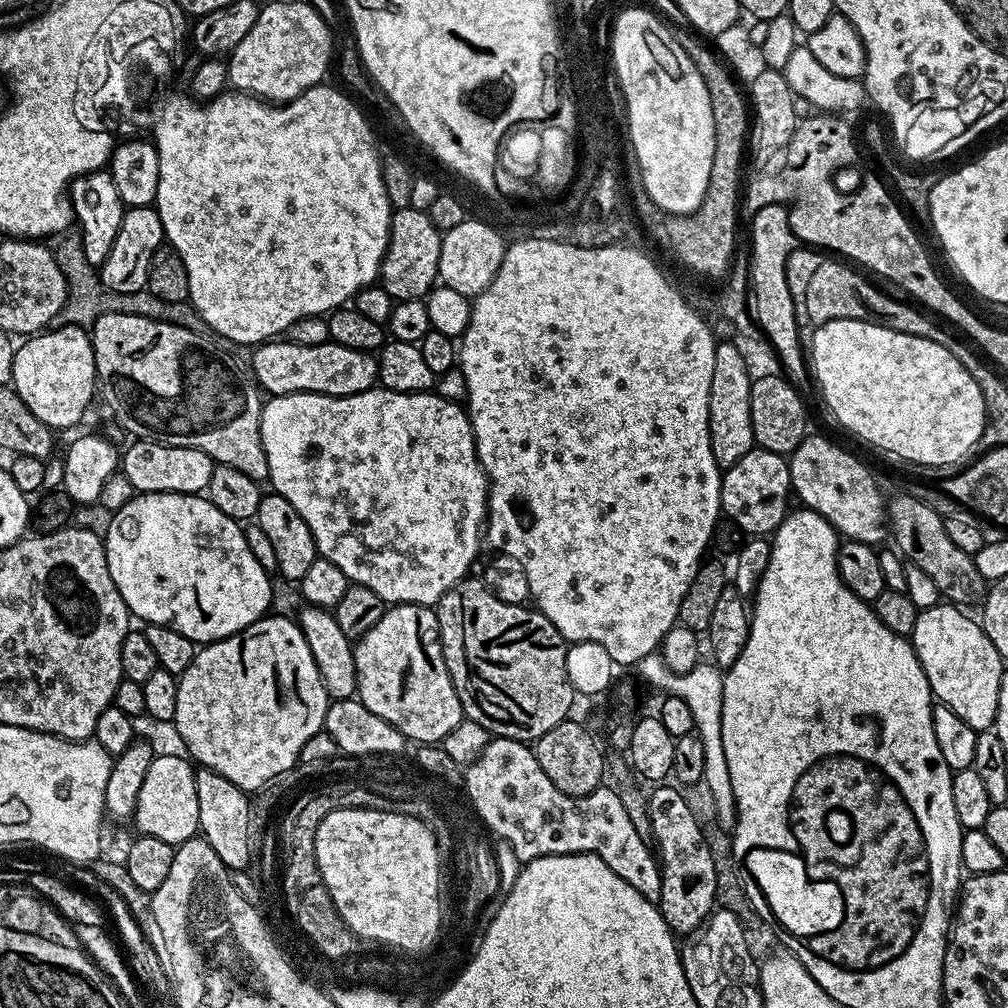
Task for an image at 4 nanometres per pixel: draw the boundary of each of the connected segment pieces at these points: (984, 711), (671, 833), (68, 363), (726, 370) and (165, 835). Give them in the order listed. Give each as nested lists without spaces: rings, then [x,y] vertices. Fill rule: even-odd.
[[[941,602],[933,608],[923,609],[918,622],[914,622],[910,637],[912,648],[916,651],[918,662],[930,682],[933,697],[939,703],[950,706],[950,710],[954,710],[954,714],[958,714],[958,718],[962,718],[962,722],[966,722],[971,728],[988,730],[996,722],[1000,683],[1006,675],[1005,661],[998,654],[998,650],[994,650],[994,642],[990,642],[983,627],[977,621],[975,624],[966,613],[959,610],[961,609],[952,602]]]
[[[668,786],[653,787],[656,789],[648,796],[648,813],[662,882],[658,907],[673,933],[685,937],[696,931],[717,907],[716,860],[687,798],[680,793],[683,791],[676,786],[664,787]]]
[[[65,324],[56,330],[46,330],[27,337],[13,351],[12,355],[12,387],[26,402],[30,412],[44,425],[53,430],[70,428],[76,425],[87,410],[93,396],[96,394],[96,363],[94,362],[91,335],[78,324]]]
[[[733,342],[717,343],[714,354],[714,378],[710,378],[710,402],[708,403],[708,425],[710,446],[714,450],[714,462],[727,470],[752,449],[756,443],[750,422],[750,390],[752,378],[747,373],[742,355]]]
[[[157,755],[153,759],[150,770],[146,770],[146,782],[142,782],[142,794],[138,794],[138,806],[134,817],[137,833],[162,838],[162,842],[173,846],[193,839],[200,827],[196,774],[193,765],[181,756]]]

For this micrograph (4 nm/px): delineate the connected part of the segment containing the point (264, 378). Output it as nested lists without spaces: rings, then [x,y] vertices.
[[[276,338],[259,345],[253,352],[256,353],[252,356],[251,375],[255,383],[272,396],[285,396],[291,392],[349,396],[373,387],[380,375],[380,366],[373,353],[350,350],[331,342],[318,346],[302,346],[293,344],[288,338]]]

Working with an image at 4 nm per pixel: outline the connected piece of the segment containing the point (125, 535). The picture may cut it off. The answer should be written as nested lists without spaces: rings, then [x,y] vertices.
[[[145,492],[136,494],[132,500],[126,502],[121,509],[113,511],[108,524],[108,533],[103,533],[106,566],[110,566],[110,578],[114,578],[114,586],[118,586],[118,594],[126,602],[129,613],[148,624],[167,624],[169,628],[178,630],[178,634],[186,634],[186,638],[196,641],[197,645],[211,644],[213,640],[225,640],[228,636],[238,634],[243,628],[249,628],[255,620],[261,619],[269,611],[268,603],[272,600],[272,584],[270,573],[258,566],[258,558],[244,537],[244,528],[235,520],[231,520],[218,506],[214,506],[207,498],[200,494],[187,492]]]

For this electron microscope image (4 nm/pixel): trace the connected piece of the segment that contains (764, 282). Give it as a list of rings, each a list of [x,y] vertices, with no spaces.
[[[771,204],[762,206],[762,210],[751,213],[752,220],[752,256],[750,255],[750,296],[756,299],[754,307],[754,319],[759,327],[759,331],[766,337],[773,352],[779,357],[783,371],[787,379],[793,385],[801,386],[810,380],[810,368],[806,363],[806,353],[800,348],[800,335],[796,325],[796,311],[794,310],[794,298],[790,298],[790,286],[786,282],[786,262],[790,254],[798,247],[796,235],[792,232],[792,227],[788,221],[788,208],[782,204]]]

